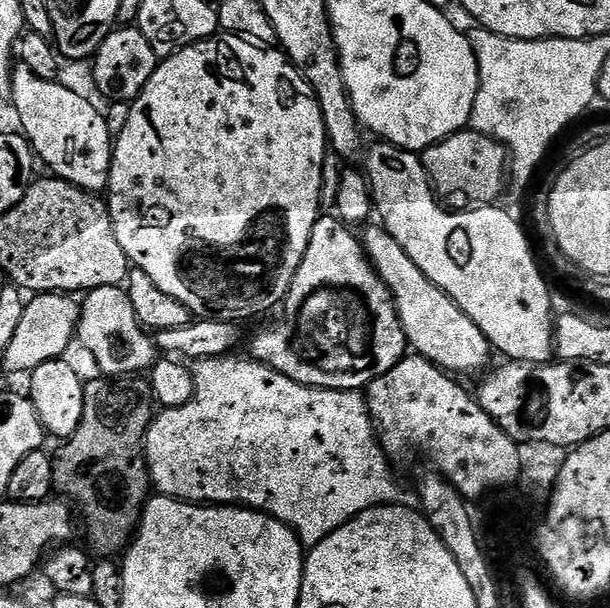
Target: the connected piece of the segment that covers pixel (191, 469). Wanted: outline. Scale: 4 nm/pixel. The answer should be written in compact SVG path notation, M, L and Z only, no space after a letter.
M238 355L205 358L205 377L195 376L192 399L188 403L184 403L184 407L162 409L150 422L150 430L146 433L144 448L150 479L153 488L159 494L191 503L221 503L258 509L261 513L269 513L276 520L290 526L297 533L298 540L306 547L320 543L325 537L332 535L332 531L344 527L344 523L348 523L353 517L364 511L373 509L376 505L393 505L398 502L407 507L418 505L417 492L410 491L402 497L402 489L398 486L398 477L394 474L393 467L390 466L393 465L391 458L387 457L386 452L382 449L382 444L378 442L378 436L374 433L374 424L370 421L366 398L361 392L352 389L317 389L311 385L301 385L249 356L234 356Z

